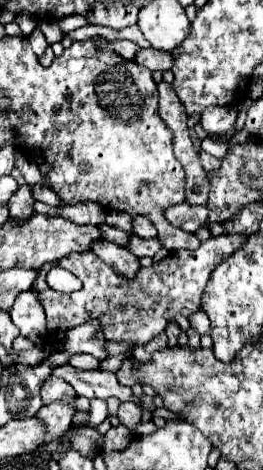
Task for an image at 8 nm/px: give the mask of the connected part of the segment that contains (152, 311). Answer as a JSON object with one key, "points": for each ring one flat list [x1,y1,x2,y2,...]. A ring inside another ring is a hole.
{"points":[[219,235,203,241,197,251,171,251,163,261,153,263,151,267,143,267,137,273,135,281,123,281,121,277,115,277,115,271,103,265,103,261,99,261,95,253,71,255,61,261,47,263,39,271,39,277,33,285,33,291,39,291,39,301,47,315,47,333,55,333,55,339,63,341,69,329,85,323,87,319,97,319,107,341,127,341,133,347,145,345,147,341,157,337,167,327,167,321,173,321,177,313,189,317,191,313,199,311,201,293,209,281,211,271,215,269,215,265,219,265,219,261,235,253,243,245,243,241,245,235],[51,267,63,267,79,277,83,281,83,289,69,295,53,291,45,283,45,275]]}

